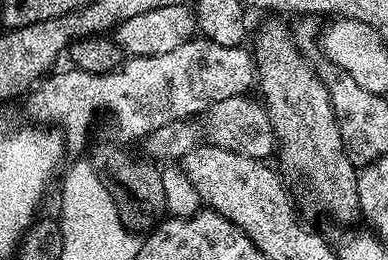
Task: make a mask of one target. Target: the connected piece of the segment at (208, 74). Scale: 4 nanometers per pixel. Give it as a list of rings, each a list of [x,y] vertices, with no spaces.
[[[194,38],[183,42],[183,46],[175,46],[175,50],[167,50],[167,54],[154,56],[134,56],[126,59],[115,72],[107,74],[91,74],[73,66],[70,72],[57,72],[46,75],[28,93],[25,108],[29,111],[30,121],[41,126],[52,126],[65,137],[65,146],[70,153],[81,154],[85,143],[89,140],[89,127],[93,124],[97,112],[106,108],[113,115],[113,128],[125,140],[137,140],[150,136],[159,126],[170,124],[176,120],[188,120],[195,115],[204,114],[213,104],[225,98],[243,96],[255,84],[255,56],[248,47],[228,48],[204,38]]]

